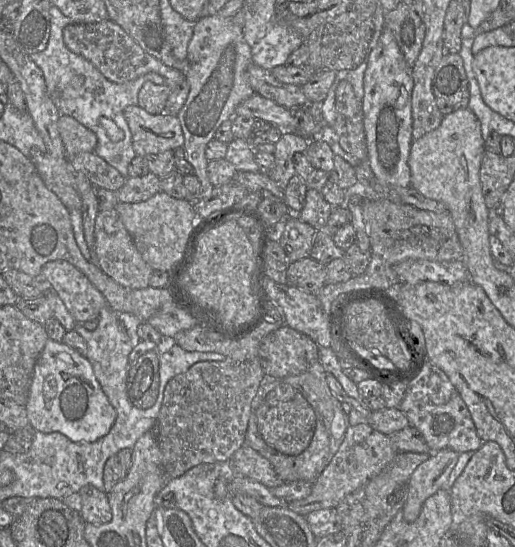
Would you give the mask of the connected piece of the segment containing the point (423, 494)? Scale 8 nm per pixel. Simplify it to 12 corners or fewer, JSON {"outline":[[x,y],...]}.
{"outline":[[442,449],[414,470],[402,509],[414,522],[445,486],[458,457]]}

